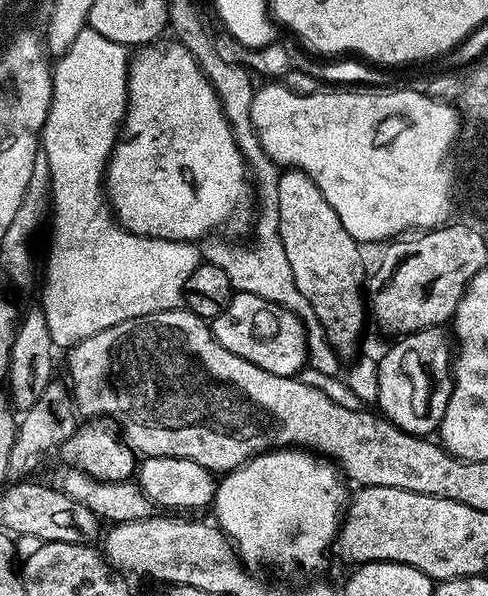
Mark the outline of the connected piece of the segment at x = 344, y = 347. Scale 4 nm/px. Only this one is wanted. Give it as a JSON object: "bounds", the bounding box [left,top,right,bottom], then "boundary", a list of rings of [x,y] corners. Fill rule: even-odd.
{"bounds":[279,170,367,357],"boundary":[[[285,170],[279,178],[279,238],[287,254],[287,266],[295,274],[295,286],[307,300],[319,320],[325,338],[338,357],[356,357],[357,343],[367,320],[367,304],[363,299],[363,281],[367,276],[361,261],[362,245],[339,222],[339,214],[331,210],[331,202],[323,198],[323,190],[311,182],[306,172]]]}

